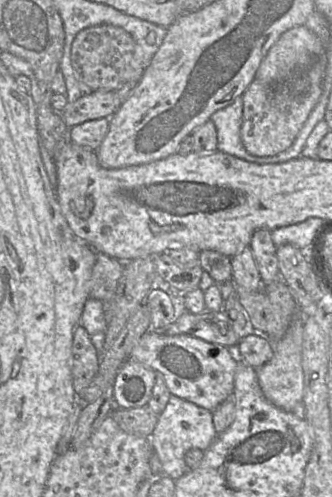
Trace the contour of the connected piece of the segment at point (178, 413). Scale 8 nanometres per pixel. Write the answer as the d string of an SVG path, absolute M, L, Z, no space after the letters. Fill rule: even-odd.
M171 395L150 436L150 444L161 461L163 474L177 480L188 470L191 470L185 461L187 451L194 448L205 451L216 440L217 436L213 412L178 396Z

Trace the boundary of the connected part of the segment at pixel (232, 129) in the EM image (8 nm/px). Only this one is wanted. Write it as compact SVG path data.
M242 95L233 103L213 113L210 119L217 131L217 150L248 162L272 164L269 156L253 156L246 151L240 137L242 115Z

